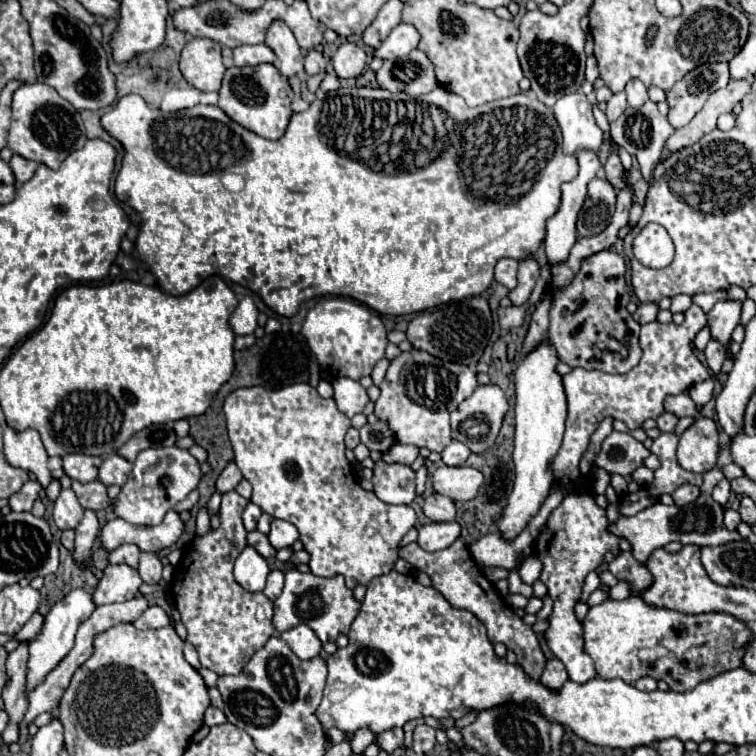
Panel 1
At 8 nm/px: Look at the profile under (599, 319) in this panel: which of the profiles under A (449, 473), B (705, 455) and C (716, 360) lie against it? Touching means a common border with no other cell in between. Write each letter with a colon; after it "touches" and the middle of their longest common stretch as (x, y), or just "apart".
A: apart
B: apart
C: apart

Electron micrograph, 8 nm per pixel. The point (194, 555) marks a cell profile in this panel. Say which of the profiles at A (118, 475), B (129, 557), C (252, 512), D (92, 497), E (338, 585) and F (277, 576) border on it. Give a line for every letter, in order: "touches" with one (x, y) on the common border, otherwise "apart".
A: apart
B: apart
C: touches (242, 517)
D: apart
E: touches (273, 618)
F: touches (267, 597)

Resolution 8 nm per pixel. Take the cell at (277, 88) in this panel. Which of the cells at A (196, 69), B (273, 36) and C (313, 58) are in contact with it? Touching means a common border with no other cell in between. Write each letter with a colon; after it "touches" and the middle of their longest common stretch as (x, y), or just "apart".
A: touches (222, 79)
B: touches (280, 71)
C: apart

